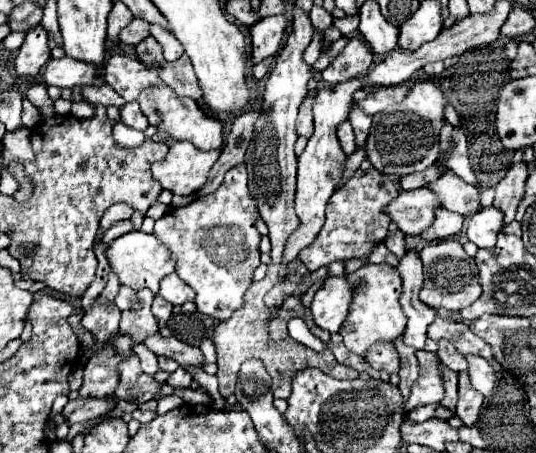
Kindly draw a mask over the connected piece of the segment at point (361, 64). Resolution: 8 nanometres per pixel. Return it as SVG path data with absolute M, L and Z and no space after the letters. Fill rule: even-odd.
M352 36L352 38L348 38L346 48L334 58L334 62L326 70L322 70L322 78L330 84L346 82L350 78L366 74L372 60L374 60L374 56L372 56L368 44L362 38Z

